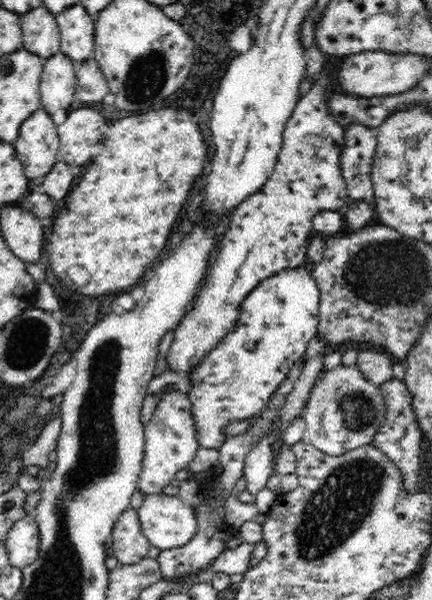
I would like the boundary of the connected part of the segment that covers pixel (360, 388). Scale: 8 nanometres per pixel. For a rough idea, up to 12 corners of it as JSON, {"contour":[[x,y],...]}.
{"contour":[[339,365],[313,387],[303,441],[329,455],[367,445],[378,386]]}

